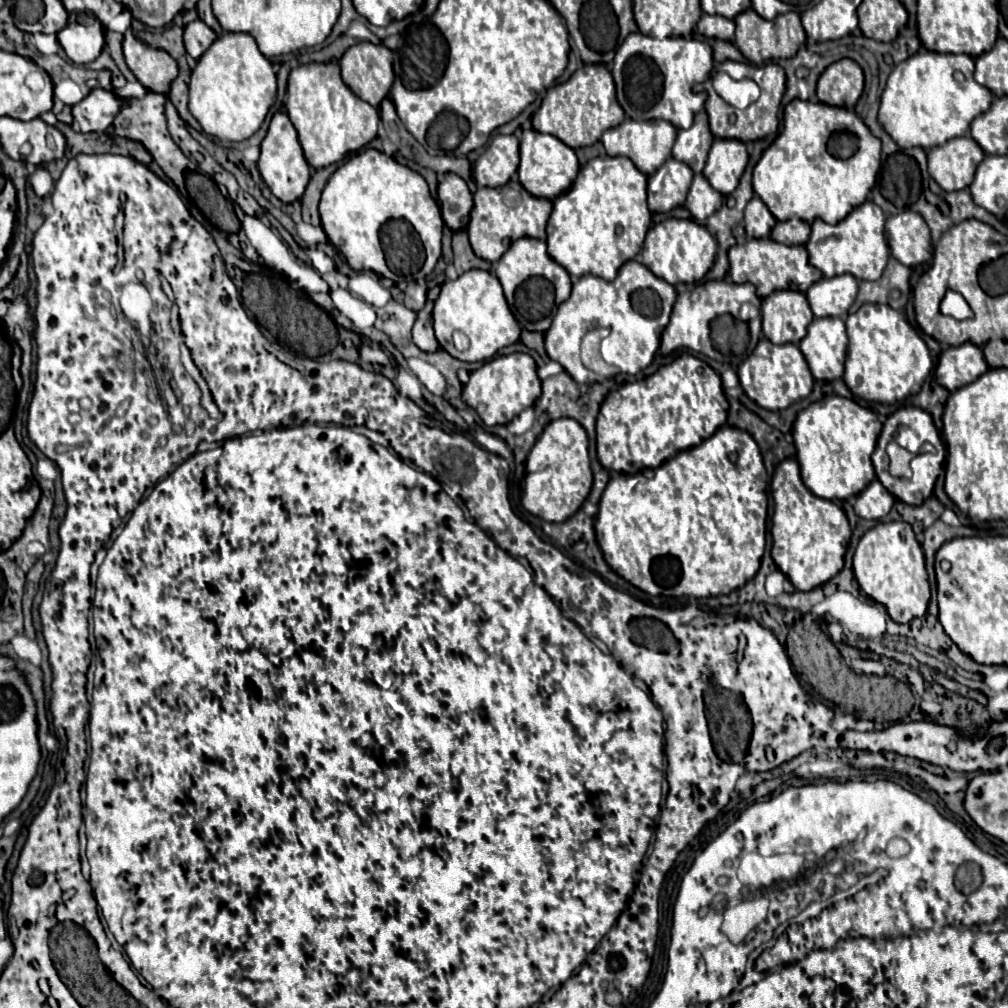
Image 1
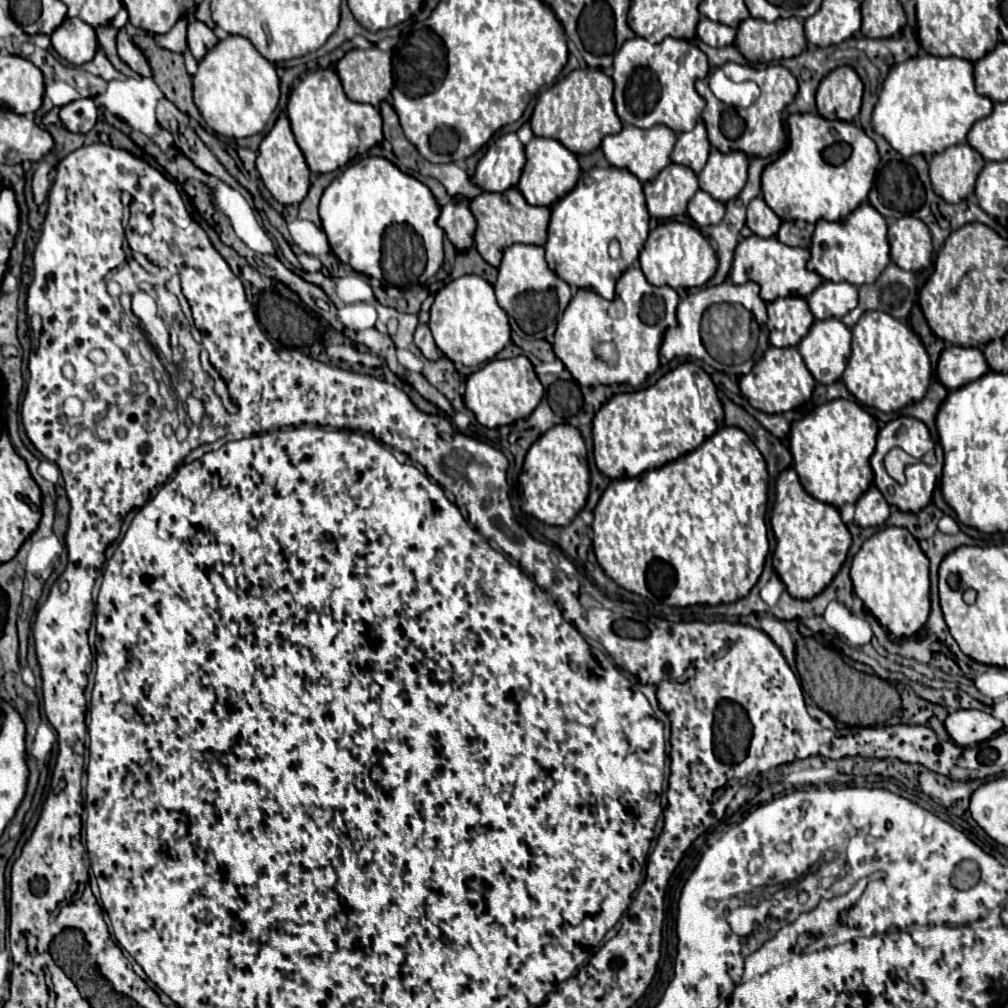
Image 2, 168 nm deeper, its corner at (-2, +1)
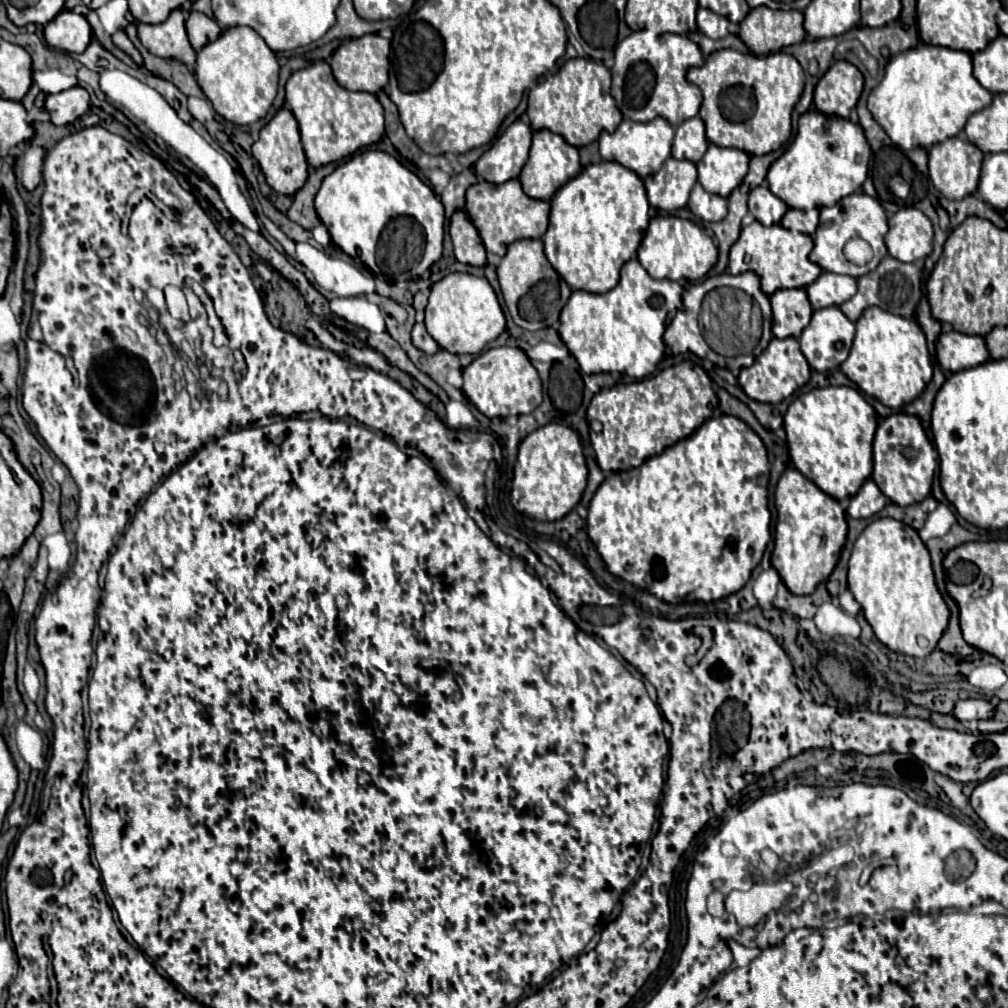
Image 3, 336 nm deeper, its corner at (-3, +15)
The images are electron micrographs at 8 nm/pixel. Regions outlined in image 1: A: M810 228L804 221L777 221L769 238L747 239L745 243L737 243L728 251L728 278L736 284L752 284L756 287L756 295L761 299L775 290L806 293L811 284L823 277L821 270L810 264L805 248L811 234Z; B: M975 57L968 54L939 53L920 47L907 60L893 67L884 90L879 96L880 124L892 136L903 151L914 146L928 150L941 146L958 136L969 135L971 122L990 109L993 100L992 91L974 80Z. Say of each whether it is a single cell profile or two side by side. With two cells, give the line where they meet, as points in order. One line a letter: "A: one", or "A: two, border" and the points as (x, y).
A: two, border (769, 237), (781, 243), (804, 245)
B: one

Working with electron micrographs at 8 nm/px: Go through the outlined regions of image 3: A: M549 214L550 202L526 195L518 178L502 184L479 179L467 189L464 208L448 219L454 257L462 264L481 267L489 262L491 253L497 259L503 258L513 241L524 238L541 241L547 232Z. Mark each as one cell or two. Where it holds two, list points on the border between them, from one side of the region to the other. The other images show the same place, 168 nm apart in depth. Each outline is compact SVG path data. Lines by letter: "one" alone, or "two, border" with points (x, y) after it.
A: two, border (464, 209), (478, 232), (485, 252), (489, 255)

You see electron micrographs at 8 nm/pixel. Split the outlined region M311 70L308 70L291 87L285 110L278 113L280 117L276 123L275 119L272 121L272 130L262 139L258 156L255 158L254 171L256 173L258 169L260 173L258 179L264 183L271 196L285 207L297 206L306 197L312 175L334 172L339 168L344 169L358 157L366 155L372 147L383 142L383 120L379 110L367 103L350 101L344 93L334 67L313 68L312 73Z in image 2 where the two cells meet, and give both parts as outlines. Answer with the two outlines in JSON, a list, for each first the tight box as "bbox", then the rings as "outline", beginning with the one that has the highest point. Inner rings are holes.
[{"bbox":[284,67,383,175],"outline":[[[334,67],[328,69],[313,68],[312,73],[311,70],[308,70],[291,87],[284,112],[290,121],[296,143],[304,154],[308,170],[312,175],[317,175],[334,172],[339,168],[344,169],[358,157],[366,155],[367,151],[375,145],[382,144],[383,120],[377,108],[367,103],[355,103],[348,99]]]},{"bbox":[254,111,312,207],"outline":[[[284,111],[278,115],[280,115],[278,121],[276,123],[275,119],[272,121],[272,130],[266,133],[262,143],[260,143],[258,156],[255,158],[254,171],[256,173],[258,169],[258,173],[260,173],[258,179],[264,183],[265,188],[270,191],[271,196],[278,203],[285,207],[293,207],[299,205],[308,194],[312,174],[308,170],[308,164],[300,146],[296,143],[287,115]]]}]

